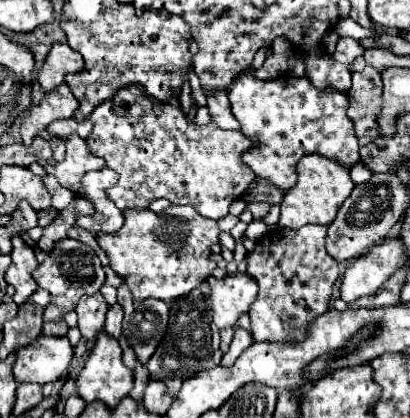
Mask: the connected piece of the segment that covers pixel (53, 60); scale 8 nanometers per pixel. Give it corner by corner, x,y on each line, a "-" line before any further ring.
55,43
45,59
45,65
39,71
39,85
45,91
53,91
57,85
65,83
65,75
81,73
81,69
85,69
83,57
69,45

